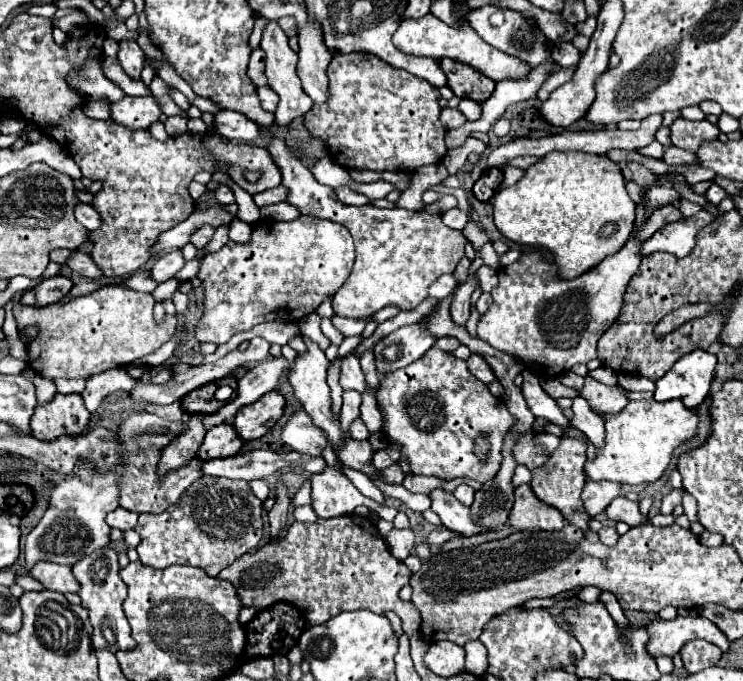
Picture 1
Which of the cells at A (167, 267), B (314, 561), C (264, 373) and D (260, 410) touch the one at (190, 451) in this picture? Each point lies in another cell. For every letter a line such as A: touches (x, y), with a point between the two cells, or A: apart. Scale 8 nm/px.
A: apart
B: apart
C: touches (203, 423)
D: apart

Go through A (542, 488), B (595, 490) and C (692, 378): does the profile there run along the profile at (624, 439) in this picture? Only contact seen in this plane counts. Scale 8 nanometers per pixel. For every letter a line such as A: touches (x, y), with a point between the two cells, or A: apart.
A: touches (584, 470)
B: touches (605, 479)
C: touches (675, 399)

